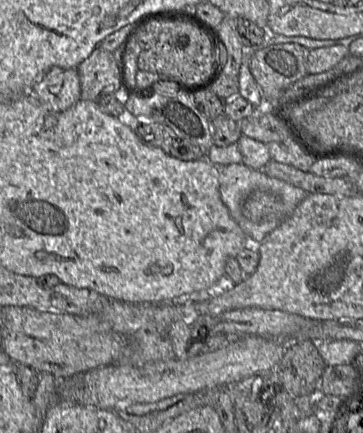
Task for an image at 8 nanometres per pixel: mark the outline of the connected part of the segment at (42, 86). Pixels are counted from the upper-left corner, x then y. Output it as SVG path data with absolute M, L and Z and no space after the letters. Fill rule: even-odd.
M52 67L34 85L32 95L53 111L61 112L69 109L81 100L78 69Z

